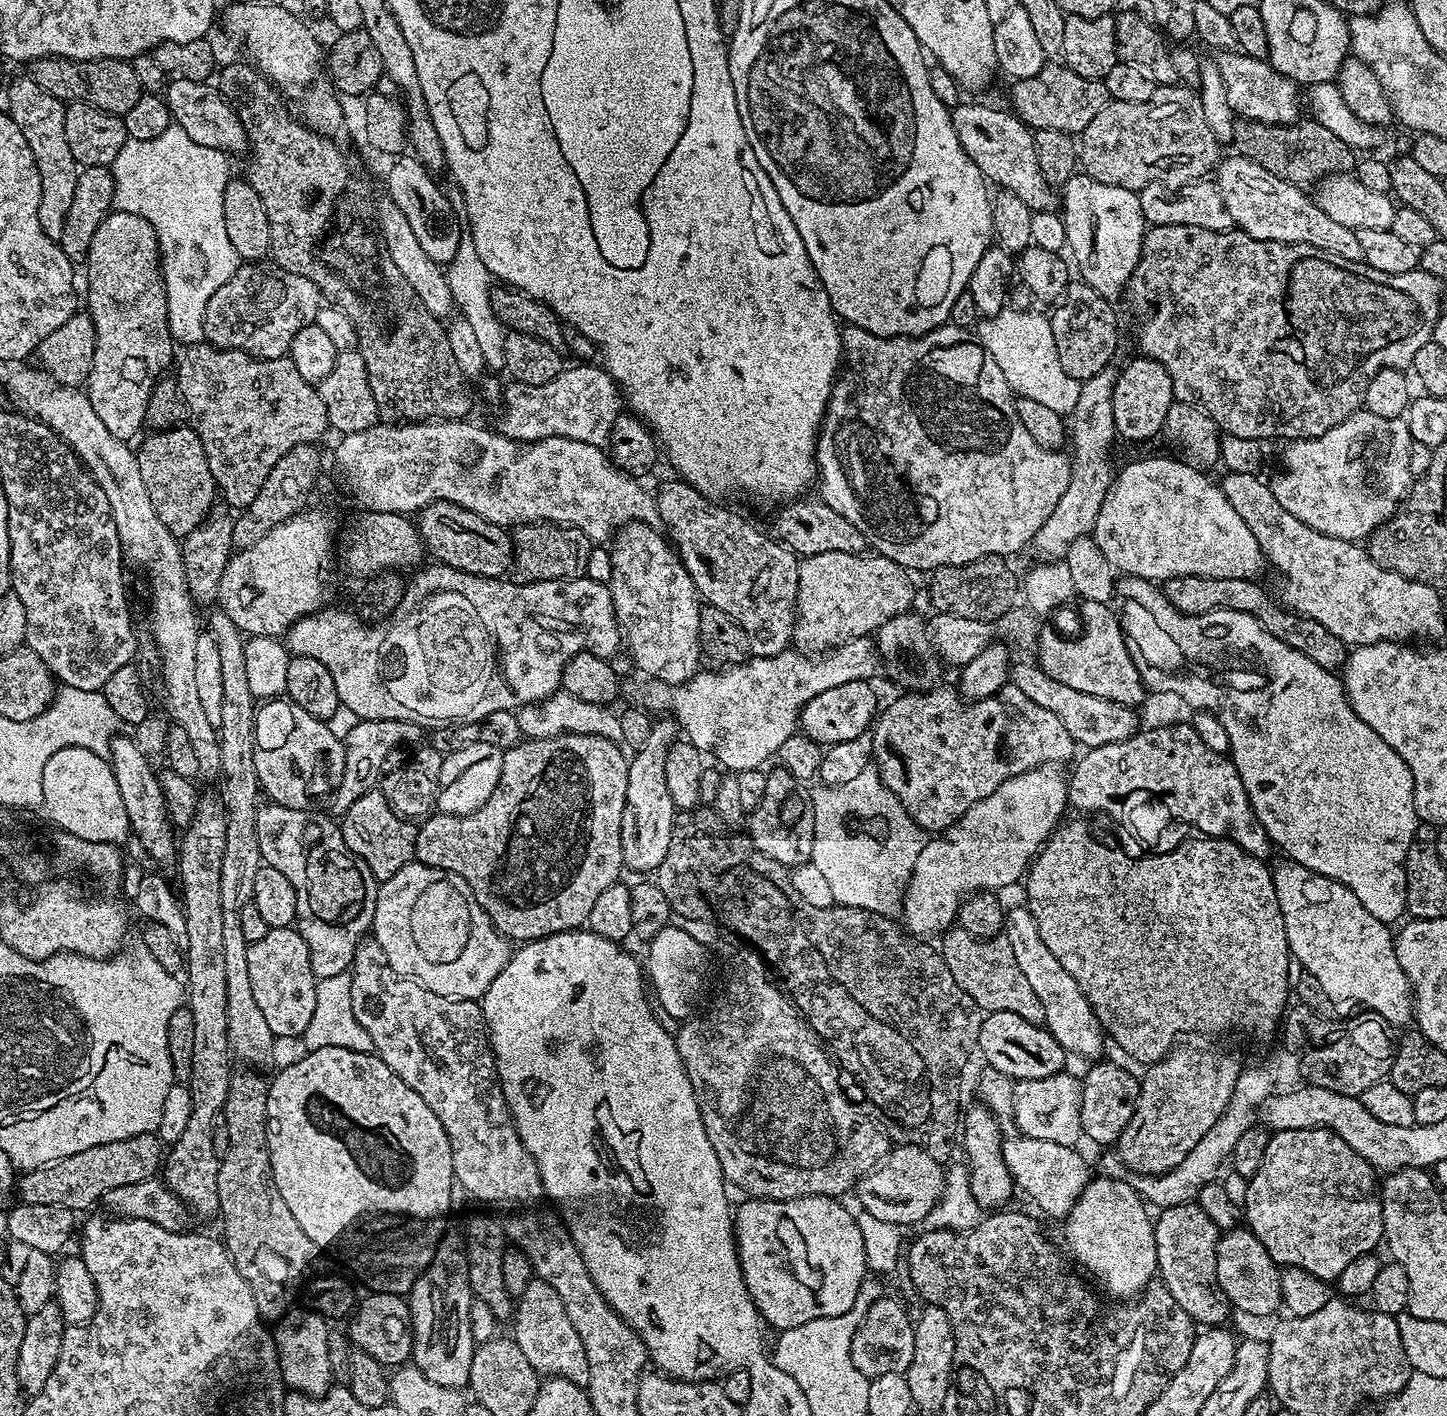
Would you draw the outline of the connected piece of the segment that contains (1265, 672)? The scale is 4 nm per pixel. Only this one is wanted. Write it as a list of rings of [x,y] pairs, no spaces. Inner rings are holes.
[[[1124,576],[1119,581],[1118,592],[1120,596],[1124,595],[1124,612],[1119,613],[1120,627],[1123,628],[1129,645],[1135,649],[1134,655],[1140,677],[1144,679],[1145,685],[1151,691],[1174,691],[1180,694],[1195,711],[1214,714],[1218,722],[1226,726],[1226,734],[1230,734],[1228,747],[1230,759],[1242,778],[1242,786],[1246,786],[1250,806],[1258,822],[1262,822],[1273,845],[1279,851],[1281,848],[1285,852],[1283,855],[1289,861],[1348,887],[1358,896],[1358,900],[1362,902],[1366,910],[1369,910],[1370,914],[1373,914],[1374,918],[1378,918],[1379,921],[1394,924],[1400,916],[1403,917],[1407,913],[1405,858],[1408,857],[1410,846],[1417,839],[1420,824],[1417,808],[1414,806],[1413,774],[1397,751],[1383,742],[1382,738],[1374,733],[1370,726],[1367,726],[1366,722],[1358,718],[1358,714],[1354,714],[1348,695],[1344,693],[1343,679],[1335,671],[1328,671],[1318,666],[1306,654],[1292,649],[1286,642],[1272,637],[1250,613],[1222,608],[1210,610],[1208,613],[1188,615],[1176,609],[1153,581],[1143,580],[1137,576]]]

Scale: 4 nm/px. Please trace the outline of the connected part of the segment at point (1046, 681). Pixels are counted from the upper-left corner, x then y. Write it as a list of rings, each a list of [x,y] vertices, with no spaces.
[[[1013,663],[1010,669],[1010,682],[1030,702],[1038,702],[1038,706],[1050,710],[1050,714],[1058,714],[1062,726],[1070,730],[1070,734],[1076,740],[1077,745],[1085,749],[1117,744],[1123,740],[1129,740],[1138,731],[1138,712],[1136,708],[1127,708],[1118,702],[1110,702],[1106,698],[1094,698],[1094,694],[1082,694],[1082,690],[1070,690],[1070,686],[1062,686],[1050,674],[1046,674],[1040,668],[1039,663],[1032,664]]]

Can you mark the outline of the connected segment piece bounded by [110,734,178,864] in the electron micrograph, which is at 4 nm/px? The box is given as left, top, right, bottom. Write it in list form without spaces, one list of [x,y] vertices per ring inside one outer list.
[[[123,734],[117,735],[112,741],[110,763],[118,782],[118,791],[122,794],[122,803],[126,805],[128,827],[134,840],[136,836],[137,842],[148,851],[150,859],[157,860],[160,864],[168,864],[171,860],[173,863],[178,856],[178,836],[174,831],[172,817],[168,815],[157,769],[152,769],[139,742]]]

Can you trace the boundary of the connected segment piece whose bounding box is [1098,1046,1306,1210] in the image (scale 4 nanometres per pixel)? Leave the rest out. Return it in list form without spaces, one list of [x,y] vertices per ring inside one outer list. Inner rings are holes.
[[[1283,1046],[1277,1049],[1260,1066],[1241,1069],[1238,1081],[1235,1083],[1234,1093],[1231,1095],[1230,1102],[1227,1103],[1226,1110],[1212,1126],[1209,1133],[1205,1135],[1194,1146],[1193,1150],[1187,1154],[1172,1170],[1163,1172],[1162,1175],[1138,1175],[1136,1172],[1129,1172],[1128,1168],[1122,1163],[1119,1155],[1112,1150],[1101,1156],[1098,1164],[1099,1173],[1106,1176],[1114,1176],[1124,1179],[1143,1199],[1153,1207],[1163,1210],[1172,1205],[1182,1205],[1195,1201],[1197,1194],[1202,1186],[1213,1183],[1216,1179],[1216,1172],[1220,1166],[1226,1164],[1231,1157],[1234,1146],[1238,1144],[1238,1139],[1246,1130],[1252,1128],[1257,1121],[1257,1109],[1264,1100],[1274,1094],[1289,1094],[1301,1091],[1306,1085],[1304,1075],[1298,1069],[1298,1060],[1294,1055],[1286,1051]]]

